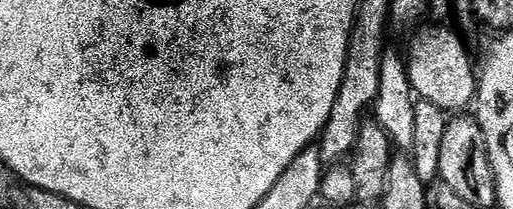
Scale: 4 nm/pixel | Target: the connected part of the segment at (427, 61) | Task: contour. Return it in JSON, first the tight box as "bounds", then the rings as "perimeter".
{"bounds":[405,28,477,114],"perimeter":[[[425,28],[410,37],[411,49],[405,52],[408,78],[414,95],[425,102],[433,102],[433,106],[441,106],[441,110],[448,114],[462,113],[472,107],[477,96],[476,65],[475,68],[471,65],[471,56],[459,41],[457,33],[447,28]]]}

